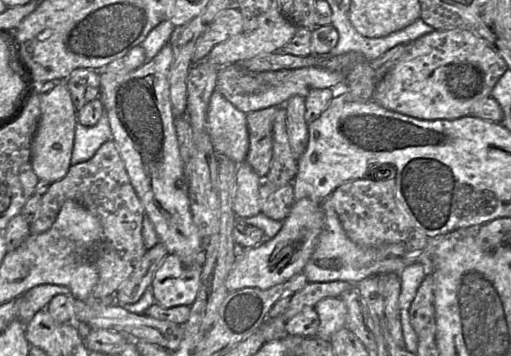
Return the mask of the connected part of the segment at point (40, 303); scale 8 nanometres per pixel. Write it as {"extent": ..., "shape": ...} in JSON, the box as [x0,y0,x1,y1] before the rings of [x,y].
{"extent":[19,284,70,325],"shape":[[[42,284],[19,296],[19,317],[24,325],[44,308],[56,295],[69,295],[70,290],[61,285]]]}

